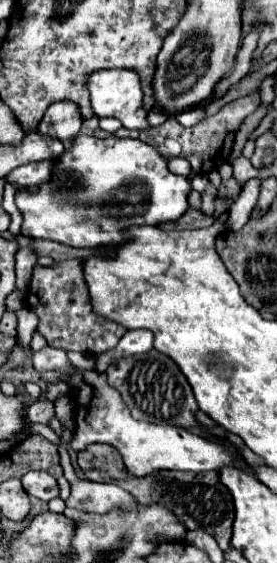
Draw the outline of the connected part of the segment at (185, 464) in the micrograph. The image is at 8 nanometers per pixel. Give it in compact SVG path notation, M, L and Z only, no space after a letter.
M59 371L41 373L41 381L59 383L65 381L75 391L75 435L71 441L73 451L83 451L89 443L109 443L119 449L127 469L141 477L151 471L161 469L179 469L179 471L217 471L225 465L231 465L231 455L217 443L211 443L187 429L173 425L155 425L147 421L137 421L131 417L121 395L107 383L105 373L99 371L77 371L69 373L65 379L59 377Z

